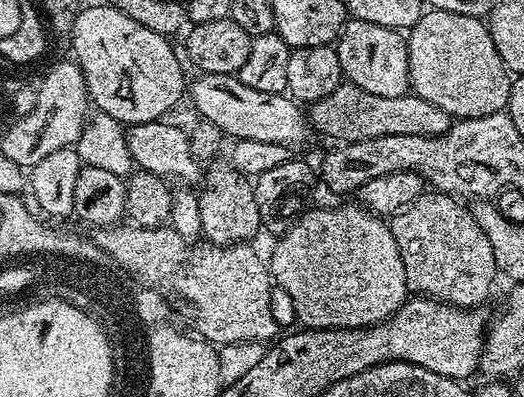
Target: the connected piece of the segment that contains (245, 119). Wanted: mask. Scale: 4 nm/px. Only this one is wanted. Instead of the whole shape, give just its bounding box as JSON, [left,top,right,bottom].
[188,73,308,147]

